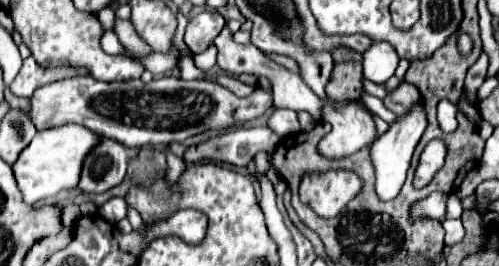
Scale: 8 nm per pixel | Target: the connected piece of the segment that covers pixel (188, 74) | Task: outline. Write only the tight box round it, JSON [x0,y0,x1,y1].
[177,54,205,80]

